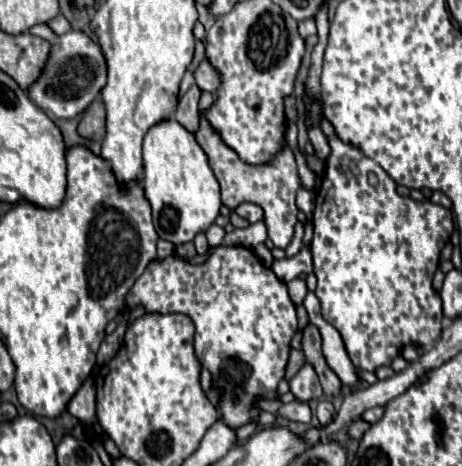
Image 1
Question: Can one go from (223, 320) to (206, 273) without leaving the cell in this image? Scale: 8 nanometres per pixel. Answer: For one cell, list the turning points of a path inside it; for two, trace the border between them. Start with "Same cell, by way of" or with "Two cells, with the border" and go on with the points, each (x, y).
Same cell, by way of (225, 295), (218, 283)

